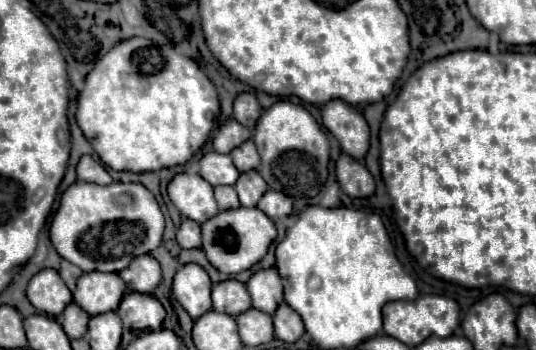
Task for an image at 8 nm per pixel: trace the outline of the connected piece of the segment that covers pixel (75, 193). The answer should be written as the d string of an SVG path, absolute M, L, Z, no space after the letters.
M73 182L59 200L59 208L49 226L49 240L61 258L73 262L83 272L121 272L133 258L153 252L163 238L165 218L155 196L137 182L111 182L99 186L93 182Z

